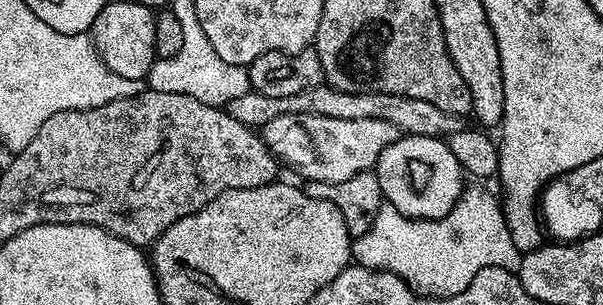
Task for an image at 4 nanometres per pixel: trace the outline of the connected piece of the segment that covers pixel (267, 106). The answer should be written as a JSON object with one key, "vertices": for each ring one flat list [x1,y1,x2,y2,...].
{"vertices":[[324,83,285,98,271,98,249,91,246,95,232,99,226,108,232,118,255,129,261,128,270,119,276,119,284,114,318,114,334,119,382,119,395,126,397,130,407,131,411,136,418,137,447,137,466,127,465,118,450,115,449,112,439,110,432,103,423,102,422,99,385,93,342,92]]}

